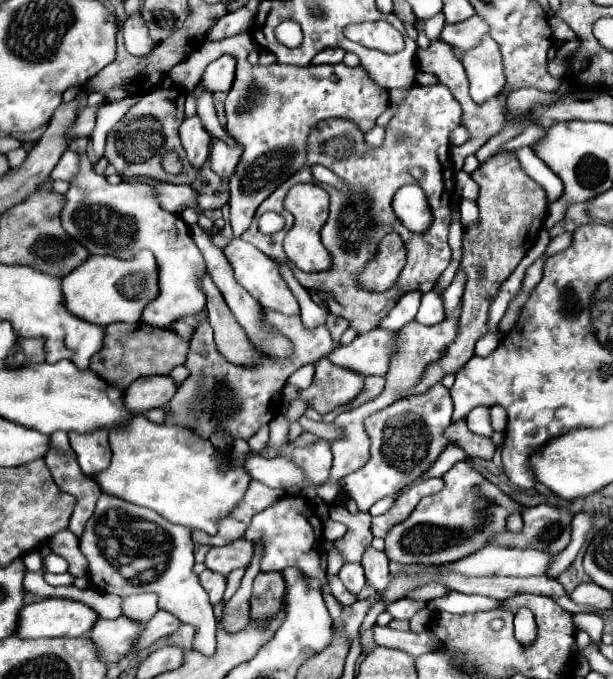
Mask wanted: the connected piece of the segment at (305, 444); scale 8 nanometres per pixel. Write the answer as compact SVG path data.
M303 432L293 444L289 444L281 456L295 460L307 474L311 482L317 486L329 482L329 468L331 468L331 450L323 438L317 438L309 432Z

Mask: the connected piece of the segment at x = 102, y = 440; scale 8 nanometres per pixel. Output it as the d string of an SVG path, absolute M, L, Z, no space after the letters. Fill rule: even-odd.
M105 430L85 432L85 434L69 432L69 442L71 442L71 448L75 450L79 466L85 474L95 474L109 466L111 450L109 450Z

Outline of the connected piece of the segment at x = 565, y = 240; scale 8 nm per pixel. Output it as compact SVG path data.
M565 232L559 236L556 236L555 238L551 239L543 256L545 256L545 258L553 256L557 252L568 248L571 245L571 243L572 243L572 233Z

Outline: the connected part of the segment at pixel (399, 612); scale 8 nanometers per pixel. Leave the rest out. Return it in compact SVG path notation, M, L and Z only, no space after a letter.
M407 598L407 600L391 602L391 604L387 606L387 612L389 612L393 618L397 618L397 620L411 620L411 618L417 614L417 610L423 610L425 606L427 606L425 600L411 600L411 598Z

